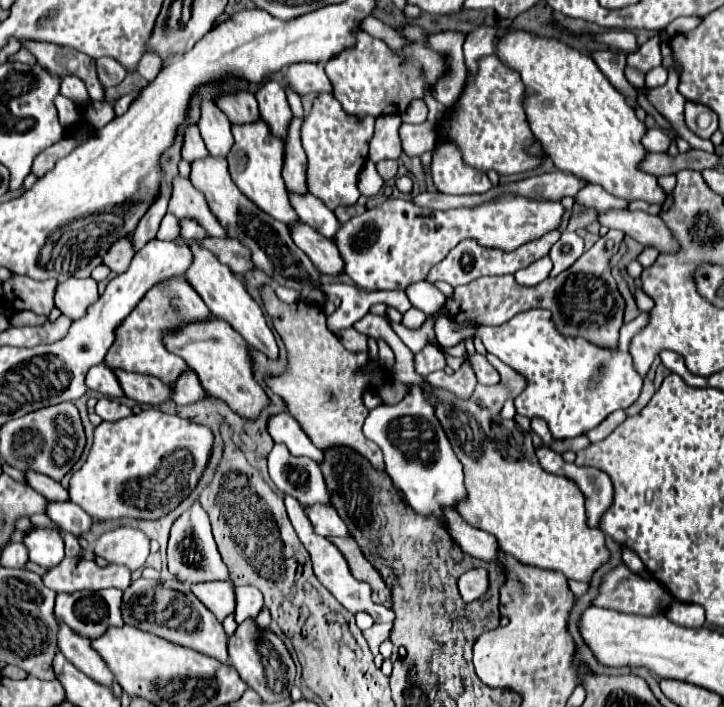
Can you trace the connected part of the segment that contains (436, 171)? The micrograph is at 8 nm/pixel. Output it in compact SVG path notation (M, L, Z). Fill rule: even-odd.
M441 142L433 150L431 176L439 192L445 194L481 194L491 188L487 174L463 164L455 144Z

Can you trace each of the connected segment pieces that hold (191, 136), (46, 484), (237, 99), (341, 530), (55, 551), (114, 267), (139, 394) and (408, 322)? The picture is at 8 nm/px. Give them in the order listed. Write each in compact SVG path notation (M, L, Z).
M189 126L187 128L187 132L185 132L185 144L183 144L181 154L183 154L183 160L189 162L189 164L193 164L195 160L201 160L201 158L209 156L209 152L205 148L205 142L203 142L197 126Z
M25 472L25 476L27 476L27 482L29 482L29 486L33 488L33 490L37 490L39 494L43 494L45 498L49 498L51 502L65 502L65 500L69 500L69 492L67 492L67 488L63 488L59 482L55 482L53 478L49 478L49 476L43 476L43 474L39 474L39 472Z
M251 92L221 96L217 100L217 106L227 114L231 124L251 124L261 118L259 110L257 110L257 100Z
M311 506L305 508L315 534L325 536L325 538L333 538L333 536L343 536L349 538L349 530L345 526L345 522L341 520L341 516L335 512L335 508L329 506Z
M33 528L25 534L25 546L29 548L29 560L49 570L49 566L57 566L65 558L63 538L55 530Z
M125 238L125 240L119 240L119 242L115 242L111 246L111 250L103 258L103 264L107 264L111 268L111 272L121 274L121 272L125 272L129 268L131 258L133 258L131 238Z
M115 370L119 384L131 400L143 406L159 406L167 400L171 400L171 388L165 386L159 378L153 376L143 376L143 374L133 374L133 372L123 372Z
M411 308L407 314L403 314L403 326L411 328L411 330L421 328L425 324L425 320L427 320L427 316L417 308Z

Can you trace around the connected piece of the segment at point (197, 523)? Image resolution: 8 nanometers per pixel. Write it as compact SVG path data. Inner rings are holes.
M195 502L183 516L179 516L171 528L169 536L169 548L167 548L167 560L169 560L169 572L175 574L183 582L207 582L207 580L227 580L229 572L223 564L213 534L209 526L209 518L203 512L201 504Z

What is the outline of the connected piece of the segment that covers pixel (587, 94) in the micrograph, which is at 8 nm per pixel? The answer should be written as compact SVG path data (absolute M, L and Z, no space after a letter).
M511 32L499 44L495 54L501 62L521 74L525 84L525 112L531 126L531 132L545 146L551 160L561 172L569 172L589 184L599 184L609 194L631 200L645 200L649 204L663 204L665 190L659 186L657 176L639 170L639 164L647 156L647 148L641 144L641 138L647 134L645 122L635 116L635 110L627 104L625 96L617 92L605 74L597 68L595 60L587 54L581 54L559 40L531 36L527 32Z

